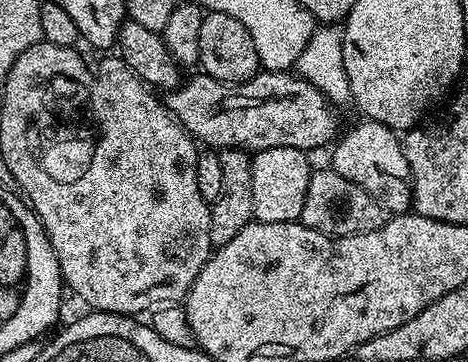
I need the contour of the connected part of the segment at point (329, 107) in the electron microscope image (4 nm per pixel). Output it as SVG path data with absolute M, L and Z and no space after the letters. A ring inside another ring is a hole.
M258 71L251 80L240 81L237 85L208 75L200 76L193 77L190 81L189 78L182 80L177 88L170 89L164 94L163 100L173 118L185 128L186 133L210 150L256 151L267 147L295 147L314 151L313 149L319 148L320 145L328 146L334 140L333 132L337 129L337 121L333 118L334 106L321 93L319 87L305 81L296 72Z

